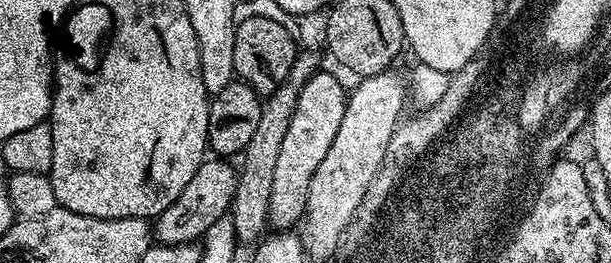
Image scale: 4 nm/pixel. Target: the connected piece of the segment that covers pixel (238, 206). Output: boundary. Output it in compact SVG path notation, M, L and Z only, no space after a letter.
M302 50L297 56L295 65L291 65L291 73L286 77L285 81L277 86L275 93L267 96L267 100L262 102L262 117L259 120L259 125L256 126L255 135L246 145L243 150L243 158L245 164L239 167L239 180L235 197L233 198L233 206L231 208L231 218L233 220L233 228L237 233L238 244L250 245L256 244L258 240L266 234L269 227L269 205L271 203L271 180L275 178L275 165L279 158L279 149L283 146L283 137L287 137L287 125L291 125L291 117L295 113L295 105L299 101L299 95L304 85L313 75L316 75L319 70L317 64L317 55L313 51Z

